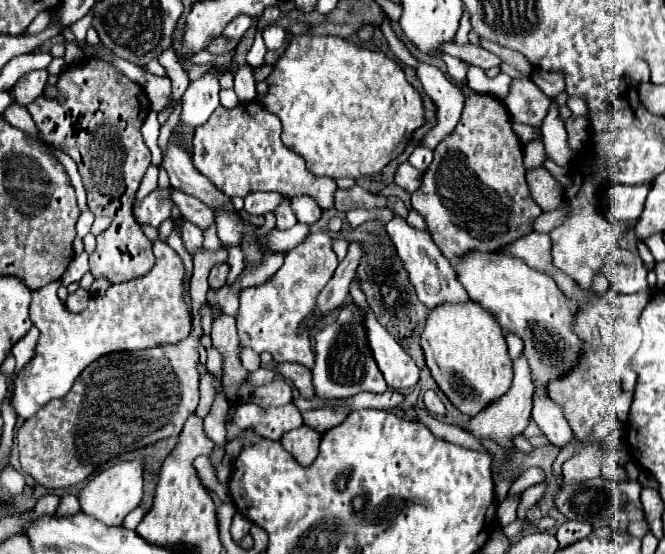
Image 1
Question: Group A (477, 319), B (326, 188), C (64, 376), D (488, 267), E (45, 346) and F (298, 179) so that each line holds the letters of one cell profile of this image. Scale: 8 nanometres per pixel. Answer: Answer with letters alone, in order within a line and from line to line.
A
B F
C E
D

